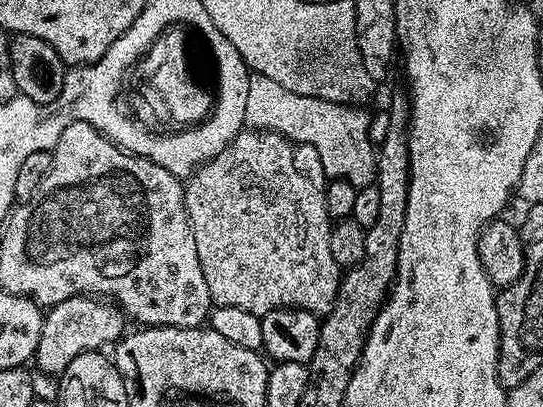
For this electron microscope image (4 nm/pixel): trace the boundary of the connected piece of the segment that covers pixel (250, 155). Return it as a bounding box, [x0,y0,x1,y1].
[184,130,342,317]

